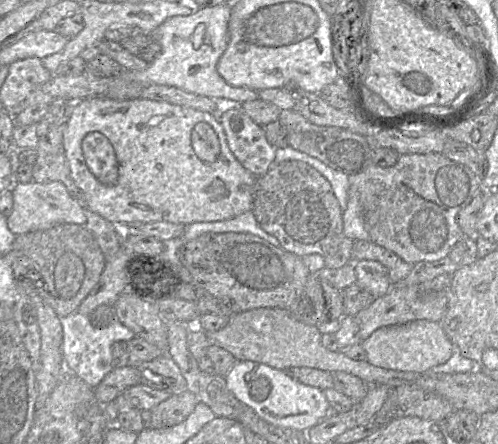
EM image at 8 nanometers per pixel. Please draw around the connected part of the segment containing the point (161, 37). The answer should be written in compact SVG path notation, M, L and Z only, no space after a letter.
M221 4L200 9L189 16L174 16L168 18L158 28L151 32L151 35L161 45L161 53L158 58L152 63L149 63L148 67L144 70L123 70L118 74L118 82L116 85L112 85L112 80L109 80L107 91L104 92L102 97L114 100L136 99L140 97L143 89L152 84L158 84L179 88L185 92L208 97L210 99L230 99L239 103L257 99L257 91L231 86L217 71L218 61L226 50L229 42L228 23L230 15L231 4Z

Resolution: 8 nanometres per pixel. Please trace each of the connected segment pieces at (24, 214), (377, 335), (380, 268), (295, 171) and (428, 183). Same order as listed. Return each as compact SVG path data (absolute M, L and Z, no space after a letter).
M61 182L16 183L12 195L13 208L7 217L7 226L15 236L47 229L57 224L85 225L86 223L85 206L73 199Z
M415 320L403 325L381 327L361 342L370 364L396 371L425 373L444 364L453 354L453 343L438 322Z
M360 260L353 267L356 283L374 297L386 294L393 286L387 268L378 261Z
M290 160L273 164L264 175L256 177L252 211L261 229L276 237L281 248L295 255L319 254L325 257L333 253L345 238L343 211L333 193L331 184L316 169L301 161Z
M437 152L400 155L393 166L369 165L348 178L349 187L359 196L369 240L411 264L437 261L449 255L453 246L464 237L457 223L457 215L481 190L482 181L467 166Z

